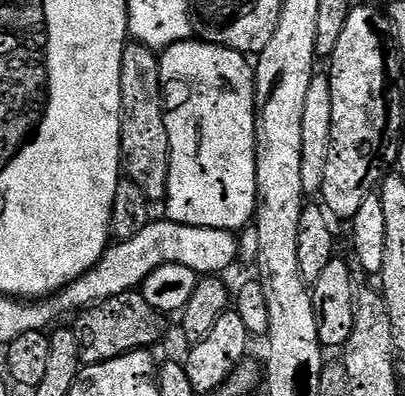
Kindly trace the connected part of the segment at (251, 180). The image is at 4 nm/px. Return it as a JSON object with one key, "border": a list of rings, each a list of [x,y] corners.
{"border":[[[199,38],[172,44],[159,53],[159,58],[160,90],[164,97],[164,121],[166,134],[170,138],[167,219],[186,226],[210,226],[214,230],[239,233],[241,229],[253,223],[256,214],[256,77],[253,65],[245,53],[235,52],[233,48],[224,48],[220,44],[206,44]]]}

